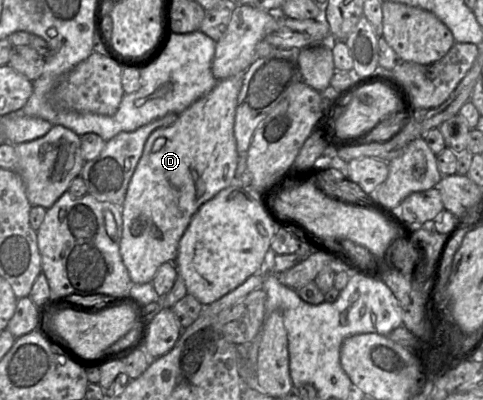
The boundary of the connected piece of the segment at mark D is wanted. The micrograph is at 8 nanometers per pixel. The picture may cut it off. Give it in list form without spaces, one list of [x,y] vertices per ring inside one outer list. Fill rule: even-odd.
[[[242,75],[218,81],[209,93],[180,113],[173,124],[156,129],[148,137],[121,207],[120,254],[133,284],[152,283],[163,263],[174,262],[179,241],[193,215],[204,203],[234,183],[239,153],[233,129],[241,86]]]

